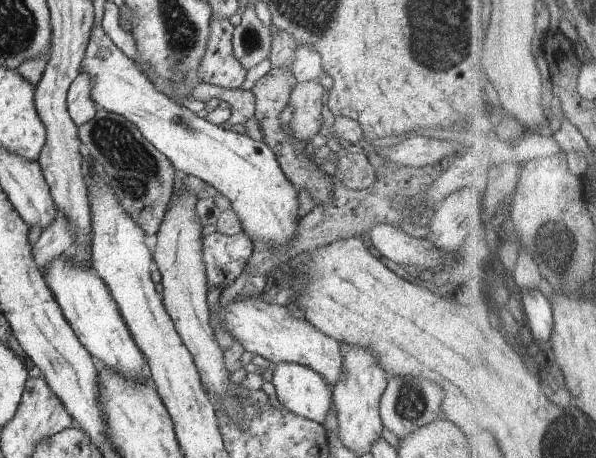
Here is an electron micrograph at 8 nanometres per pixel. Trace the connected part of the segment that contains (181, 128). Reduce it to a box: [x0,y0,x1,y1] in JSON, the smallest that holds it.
[80,24,300,254]

